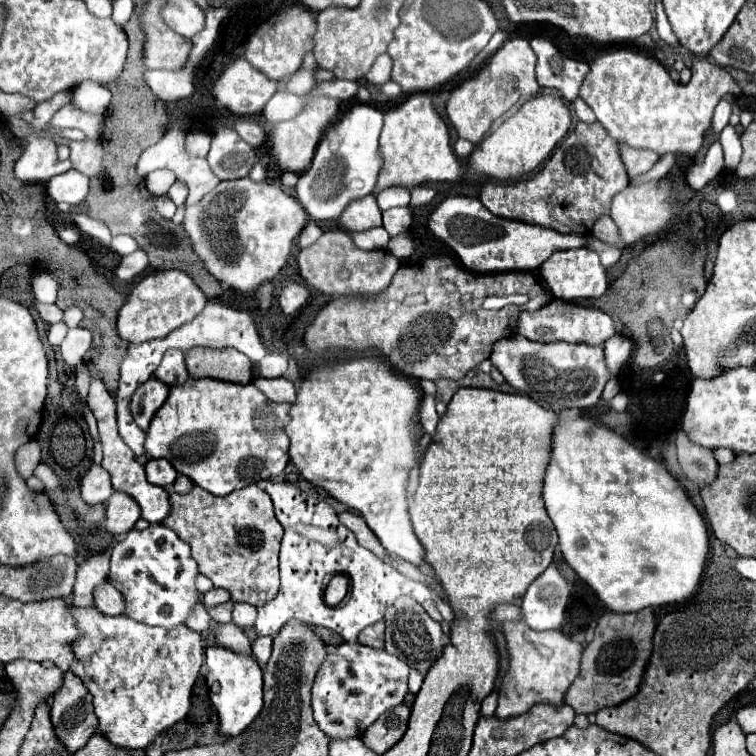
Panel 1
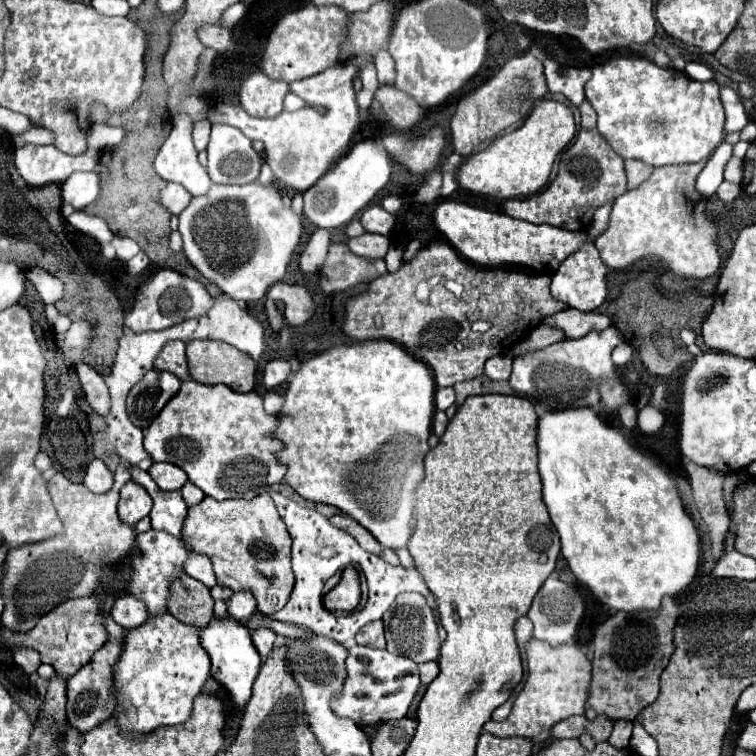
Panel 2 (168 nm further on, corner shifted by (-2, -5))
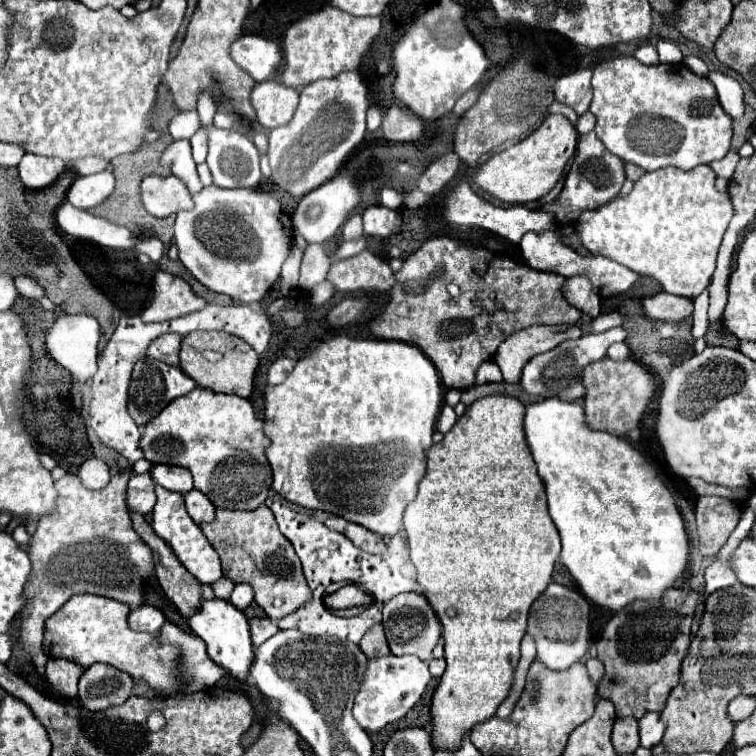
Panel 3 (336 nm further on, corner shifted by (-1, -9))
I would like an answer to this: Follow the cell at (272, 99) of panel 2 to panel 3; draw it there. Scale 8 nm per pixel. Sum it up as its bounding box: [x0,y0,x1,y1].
[250,80,298,128]

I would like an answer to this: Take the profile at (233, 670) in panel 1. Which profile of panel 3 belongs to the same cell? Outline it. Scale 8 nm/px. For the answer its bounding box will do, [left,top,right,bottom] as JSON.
[188,598,254,682]

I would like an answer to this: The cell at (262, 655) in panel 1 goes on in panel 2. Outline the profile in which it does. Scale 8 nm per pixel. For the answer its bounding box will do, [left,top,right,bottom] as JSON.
[253,628,277,662]

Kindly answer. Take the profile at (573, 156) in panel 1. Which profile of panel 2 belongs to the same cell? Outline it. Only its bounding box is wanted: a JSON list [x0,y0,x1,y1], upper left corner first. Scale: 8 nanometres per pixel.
[503,130,627,230]

